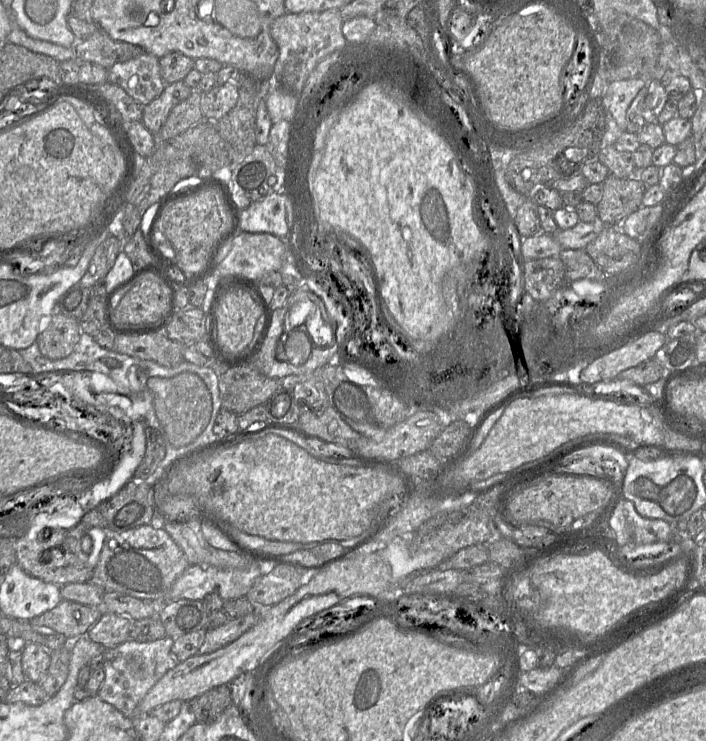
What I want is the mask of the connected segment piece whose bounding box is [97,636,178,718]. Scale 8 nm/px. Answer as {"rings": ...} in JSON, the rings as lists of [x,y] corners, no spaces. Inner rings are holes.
{"rings":[[[166,636],[150,642],[127,640],[115,648],[105,650],[103,667],[105,678],[99,691],[97,692],[97,696],[101,700],[113,705],[128,718],[143,716],[137,715],[138,704],[149,692],[149,690],[164,676],[164,674],[175,667],[178,663],[171,652],[172,644],[173,639]]]}

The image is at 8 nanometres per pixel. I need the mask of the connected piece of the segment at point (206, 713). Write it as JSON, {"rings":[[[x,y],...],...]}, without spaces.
{"rings":[[[229,685],[215,687],[188,703],[197,723],[213,723],[232,704],[230,687]]]}

